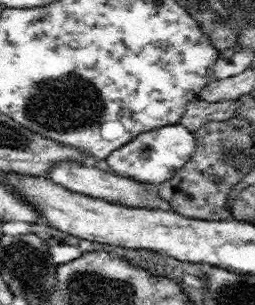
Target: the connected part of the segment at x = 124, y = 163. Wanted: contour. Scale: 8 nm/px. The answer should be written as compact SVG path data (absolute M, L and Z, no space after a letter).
M179 121L174 125L162 126L160 129L141 133L133 141L111 153L106 161L110 169L119 175L131 178L135 182L160 186L171 180L177 169L181 169L187 161L191 160L195 149L195 135Z

